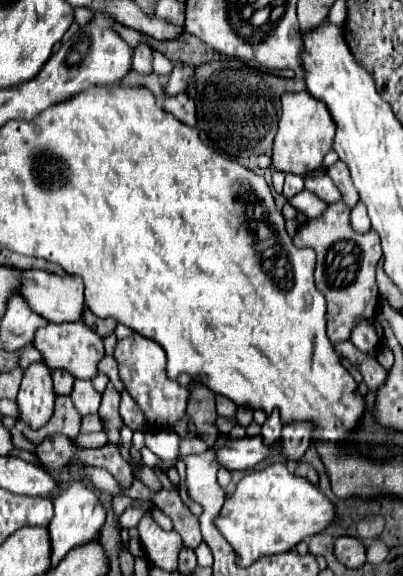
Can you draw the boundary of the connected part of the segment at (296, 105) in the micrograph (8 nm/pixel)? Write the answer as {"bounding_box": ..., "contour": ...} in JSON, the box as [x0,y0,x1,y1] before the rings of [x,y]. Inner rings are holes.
{"bounding_box":[272,92,336,176],"contour":[[[286,92],[282,96],[282,116],[278,122],[278,132],[274,138],[272,166],[282,172],[296,172],[304,176],[322,166],[324,156],[332,150],[332,140],[336,136],[336,122],[328,114],[328,106],[302,92]]]}

